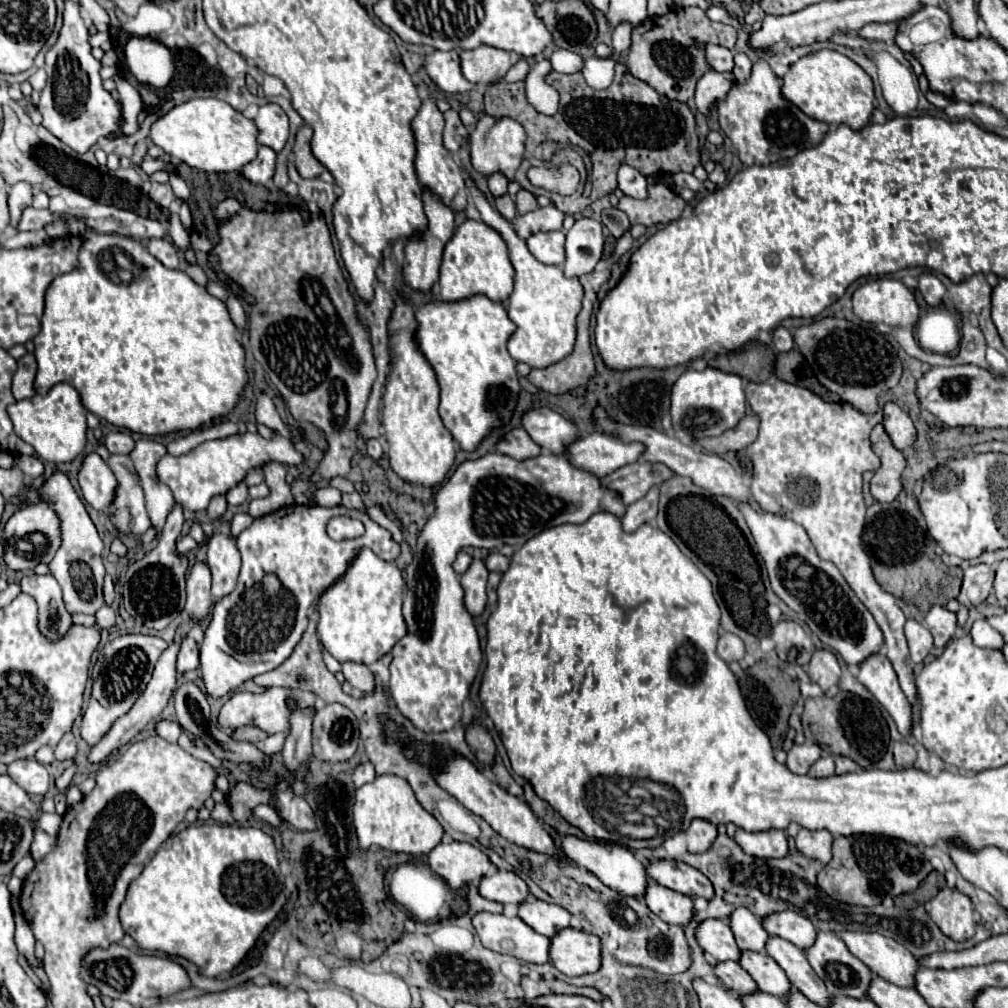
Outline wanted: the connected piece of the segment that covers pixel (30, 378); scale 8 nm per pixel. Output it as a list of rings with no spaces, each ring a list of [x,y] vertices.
[[[24,355],[18,359],[18,369],[12,379],[12,393],[16,399],[28,399],[34,395],[34,375],[36,375],[36,359],[34,355]]]

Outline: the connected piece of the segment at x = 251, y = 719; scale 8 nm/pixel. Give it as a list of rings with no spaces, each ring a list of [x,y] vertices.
[[[272,687],[272,689],[268,689],[266,693],[260,693],[260,695],[238,691],[222,705],[222,711],[218,715],[218,725],[224,727],[224,729],[238,729],[238,727],[244,727],[244,725],[252,725],[252,727],[262,729],[268,735],[288,731],[288,709],[284,705],[286,697],[294,697],[296,703],[302,705],[302,707],[314,707],[314,703],[316,703],[316,695],[312,695],[310,691],[304,691],[304,689]]]

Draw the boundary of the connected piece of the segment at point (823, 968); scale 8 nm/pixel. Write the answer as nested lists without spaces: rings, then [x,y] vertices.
[[[818,931],[816,941],[812,947],[808,947],[804,951],[808,963],[812,965],[814,973],[824,981],[826,989],[830,995],[848,995],[848,997],[866,997],[866,989],[868,989],[868,979],[872,979],[872,971],[860,961],[856,959],[848,947],[844,947],[844,941],[832,933],[832,931]]]

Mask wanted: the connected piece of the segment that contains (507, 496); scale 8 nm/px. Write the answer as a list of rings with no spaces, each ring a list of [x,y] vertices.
[[[486,453],[478,459],[468,459],[456,467],[452,477],[434,491],[432,513],[422,527],[414,559],[406,567],[406,599],[404,619],[408,633],[394,645],[390,663],[390,693],[402,711],[418,729],[426,733],[440,733],[460,723],[462,703],[470,693],[470,685],[480,669],[482,651],[476,635],[472,615],[464,607],[464,589],[460,577],[452,569],[456,553],[464,547],[500,549],[502,545],[524,545],[532,535],[560,523],[584,523],[592,513],[608,511],[618,517],[624,515],[624,505],[618,495],[600,485],[600,479],[572,467],[560,455],[538,455],[532,459],[512,459],[502,453]]]

